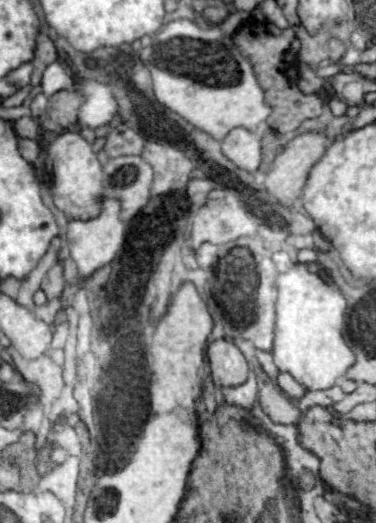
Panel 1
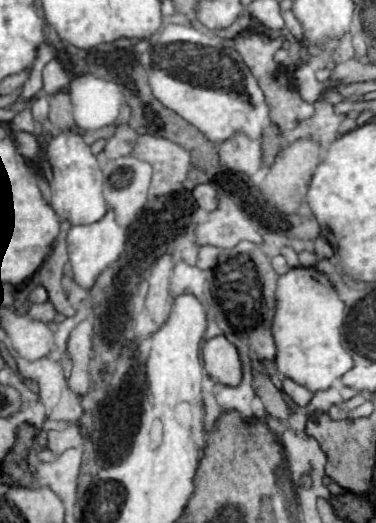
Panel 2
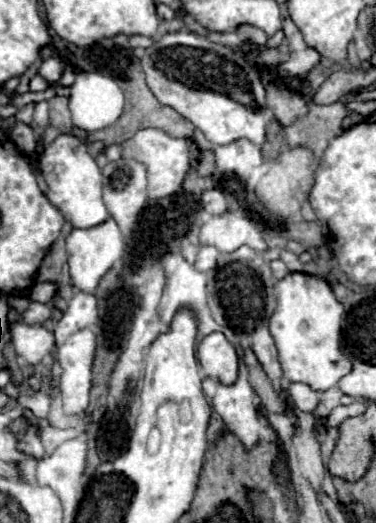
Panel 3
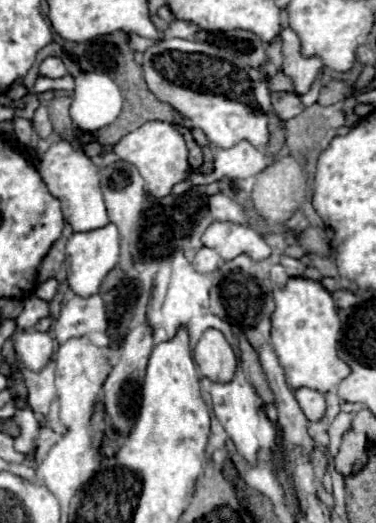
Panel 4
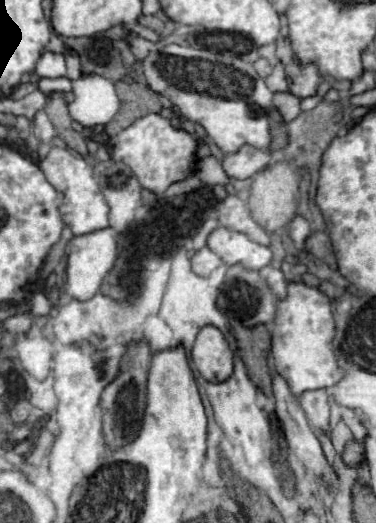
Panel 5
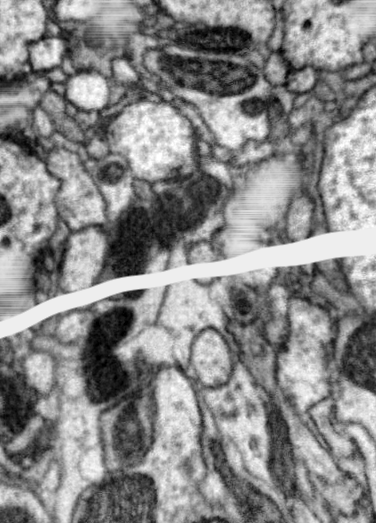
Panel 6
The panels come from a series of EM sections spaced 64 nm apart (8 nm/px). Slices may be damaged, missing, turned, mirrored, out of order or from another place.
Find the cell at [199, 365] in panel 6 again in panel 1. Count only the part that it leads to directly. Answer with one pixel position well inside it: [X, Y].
[230, 369]

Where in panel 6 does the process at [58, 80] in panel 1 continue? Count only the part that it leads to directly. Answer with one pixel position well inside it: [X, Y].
[47, 54]

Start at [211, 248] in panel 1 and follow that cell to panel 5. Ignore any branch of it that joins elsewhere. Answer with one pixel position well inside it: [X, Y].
[204, 262]

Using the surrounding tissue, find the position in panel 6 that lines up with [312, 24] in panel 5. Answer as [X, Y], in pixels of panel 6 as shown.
[309, 12]

